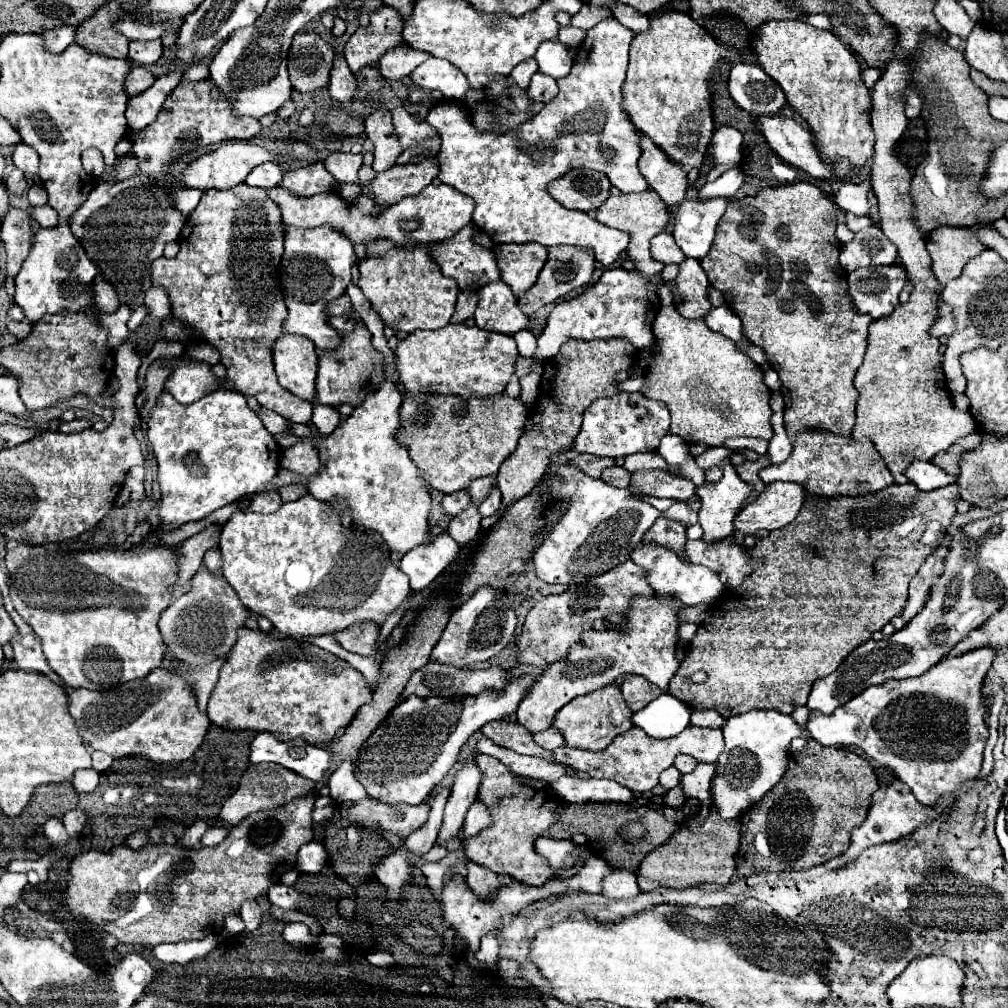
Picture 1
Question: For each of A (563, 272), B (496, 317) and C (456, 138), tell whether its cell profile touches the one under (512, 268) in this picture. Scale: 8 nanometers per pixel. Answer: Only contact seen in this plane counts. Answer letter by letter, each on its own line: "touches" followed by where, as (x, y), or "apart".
A: touches (537, 275)
B: touches (509, 287)
C: touches (524, 243)

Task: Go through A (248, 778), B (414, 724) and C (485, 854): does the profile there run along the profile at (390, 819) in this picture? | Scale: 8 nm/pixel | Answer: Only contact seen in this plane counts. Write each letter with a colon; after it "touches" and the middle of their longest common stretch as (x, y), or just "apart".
A: apart
B: touches (397, 803)
C: apart

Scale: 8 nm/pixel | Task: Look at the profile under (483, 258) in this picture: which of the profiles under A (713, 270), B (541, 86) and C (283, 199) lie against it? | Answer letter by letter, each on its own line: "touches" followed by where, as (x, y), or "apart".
A: apart
B: apart
C: touches (455, 233)

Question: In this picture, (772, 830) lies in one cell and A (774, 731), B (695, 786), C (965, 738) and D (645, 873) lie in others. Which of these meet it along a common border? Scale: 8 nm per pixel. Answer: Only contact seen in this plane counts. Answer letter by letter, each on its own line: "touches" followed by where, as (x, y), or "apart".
A: touches (771, 789)
B: apart
C: touches (824, 744)
D: touches (739, 847)

